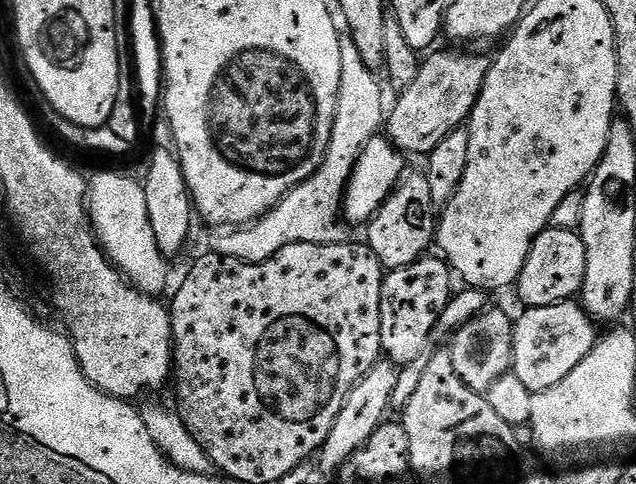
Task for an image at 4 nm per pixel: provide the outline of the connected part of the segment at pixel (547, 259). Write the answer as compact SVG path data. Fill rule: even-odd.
M553 227L545 229L532 243L532 251L528 251L528 259L518 276L518 297L523 301L523 306L531 309L577 298L582 292L585 266L586 252L578 232Z

